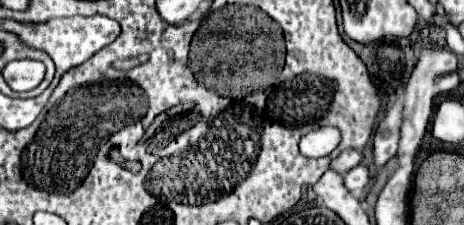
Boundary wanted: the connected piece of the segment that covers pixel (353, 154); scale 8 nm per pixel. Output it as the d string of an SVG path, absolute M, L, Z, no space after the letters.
M347 149L343 151L335 161L331 161L331 169L345 173L347 169L353 169L355 165L359 165L363 159L363 151L361 149Z

